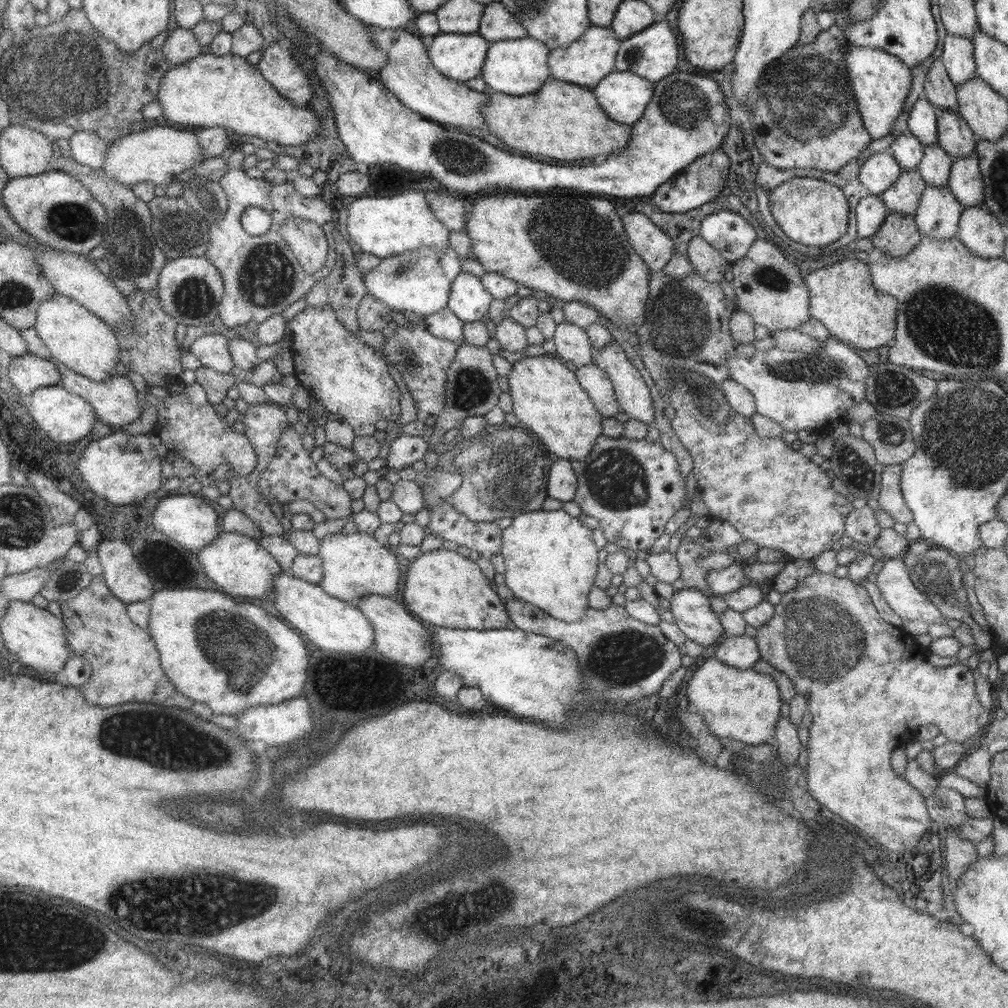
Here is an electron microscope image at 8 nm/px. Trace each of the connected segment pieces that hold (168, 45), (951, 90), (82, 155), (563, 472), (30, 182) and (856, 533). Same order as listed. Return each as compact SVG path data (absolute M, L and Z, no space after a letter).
M176 27L171 31L162 44L162 55L170 66L181 64L199 55L200 44L189 29Z
M939 57L929 67L925 77L924 99L937 108L938 111L956 112L956 86L949 80L945 67Z
M89 130L75 131L69 138L70 157L91 169L101 169L106 157L108 144Z
M558 458L550 466L545 487L546 496L567 502L576 492L576 476L567 458Z
M47 170L35 176L21 176L9 178L2 190L2 205L7 210L9 217L24 230L27 236L33 240L47 245L55 251L77 254L84 256L93 248L100 247L103 241L105 229L105 210L100 202L97 202L93 195L70 174L61 170Z
M866 505L859 509L852 508L845 517L844 535L867 547L874 544L881 529L877 525L873 510Z

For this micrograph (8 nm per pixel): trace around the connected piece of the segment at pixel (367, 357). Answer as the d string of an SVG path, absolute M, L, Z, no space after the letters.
M306 306L287 323L290 329L289 350L294 365L293 376L309 392L309 396L322 404L328 417L345 421L355 436L378 435L375 426L378 418L384 418L389 425L399 418L399 393L387 373L388 364L379 351L363 344L354 332L348 332L330 306Z

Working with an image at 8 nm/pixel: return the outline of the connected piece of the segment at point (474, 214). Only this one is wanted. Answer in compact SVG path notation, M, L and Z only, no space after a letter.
M495 191L491 192L489 196L481 196L481 198L473 200L471 210L465 213L464 232L467 234L467 237L471 239L470 256L477 260L485 272L505 276L505 278L509 278L509 280L513 280L513 282L521 284L547 299L561 299L564 302L571 302L572 300L584 302L592 306L598 312L599 316L603 315L608 318L611 323L617 324L620 330L634 333L634 330L642 321L642 314L645 313L643 312L643 307L646 305L646 299L649 298L649 295L647 295L647 284L649 284L651 272L629 245L629 240L627 239L627 235L625 235L623 223L621 223L620 218L621 213L619 210L615 212L615 210L613 210L613 204L607 202L607 200L583 198L583 196L555 196L555 194L517 196L516 192L514 194L505 194L504 191Z

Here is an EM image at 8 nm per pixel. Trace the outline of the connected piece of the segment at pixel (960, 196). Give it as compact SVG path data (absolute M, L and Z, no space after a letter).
M975 150L969 156L953 159L947 186L964 209L982 206L984 188Z

